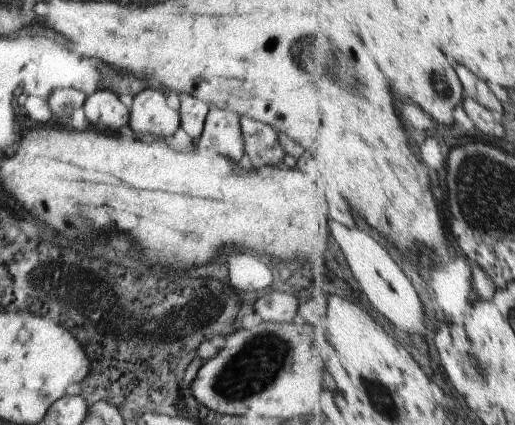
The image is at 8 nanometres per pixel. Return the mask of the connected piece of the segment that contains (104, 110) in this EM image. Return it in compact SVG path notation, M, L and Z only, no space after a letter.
M108 89L88 95L84 101L84 111L90 125L96 125L100 129L118 131L128 123L128 109L118 95L108 93Z

